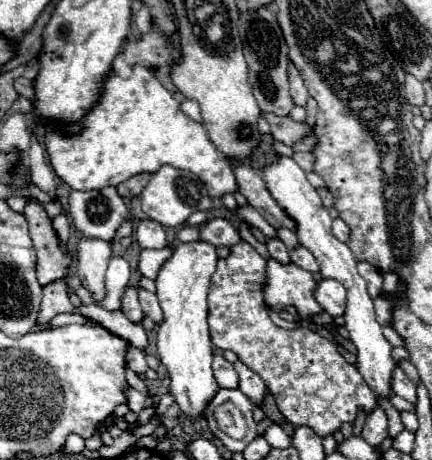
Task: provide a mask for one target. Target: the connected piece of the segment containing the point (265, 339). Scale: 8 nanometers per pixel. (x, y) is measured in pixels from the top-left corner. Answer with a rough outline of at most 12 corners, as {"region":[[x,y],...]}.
{"region":[[262,255],[218,261],[210,339],[320,437],[376,395],[336,345],[272,323]]}

